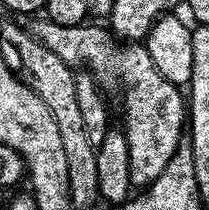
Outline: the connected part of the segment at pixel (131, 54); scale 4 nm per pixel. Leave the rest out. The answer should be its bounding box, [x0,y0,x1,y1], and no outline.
[27,16,187,188]

